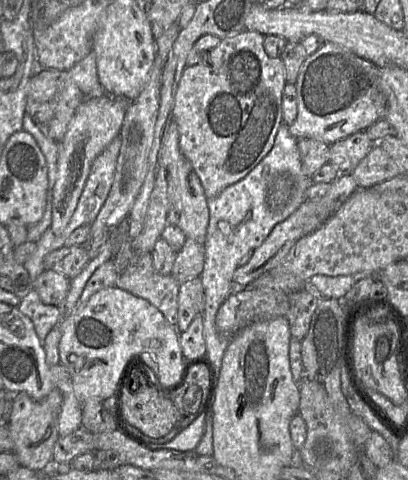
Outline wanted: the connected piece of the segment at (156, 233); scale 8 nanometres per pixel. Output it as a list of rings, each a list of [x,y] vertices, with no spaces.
[[[171,118],[167,123],[158,153],[155,184],[150,195],[144,227],[139,236],[132,240],[132,247],[152,253],[163,230],[170,225],[179,227],[187,238],[204,245],[209,219],[209,207],[203,186],[190,162],[180,151],[179,133],[175,122]]]

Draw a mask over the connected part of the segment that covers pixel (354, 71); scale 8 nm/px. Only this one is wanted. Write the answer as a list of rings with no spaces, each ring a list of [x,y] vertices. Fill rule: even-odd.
[[[325,42],[308,55],[301,65],[295,86],[297,91],[297,115],[288,125],[296,138],[314,138],[327,144],[343,139],[355,132],[365,131],[380,118],[384,118],[386,99],[379,84],[380,67],[334,43]]]

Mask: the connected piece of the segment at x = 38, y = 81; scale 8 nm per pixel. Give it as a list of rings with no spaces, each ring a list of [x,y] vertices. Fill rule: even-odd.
[[[42,69],[34,73],[29,81],[25,112],[48,139],[59,143],[84,99],[84,94],[67,71]]]

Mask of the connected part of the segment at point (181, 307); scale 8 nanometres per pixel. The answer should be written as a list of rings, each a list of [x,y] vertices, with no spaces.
[[[200,278],[191,279],[180,285],[178,294],[178,331],[180,333],[188,329],[198,314],[203,314],[204,305],[204,288]]]

